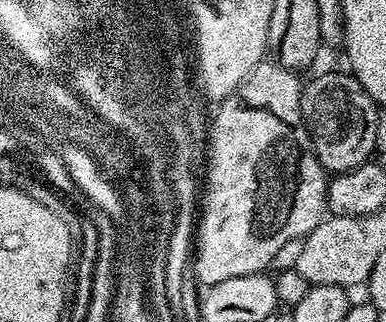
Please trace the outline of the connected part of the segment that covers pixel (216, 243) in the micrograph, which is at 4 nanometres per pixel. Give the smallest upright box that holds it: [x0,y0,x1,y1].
[193,60,328,288]

